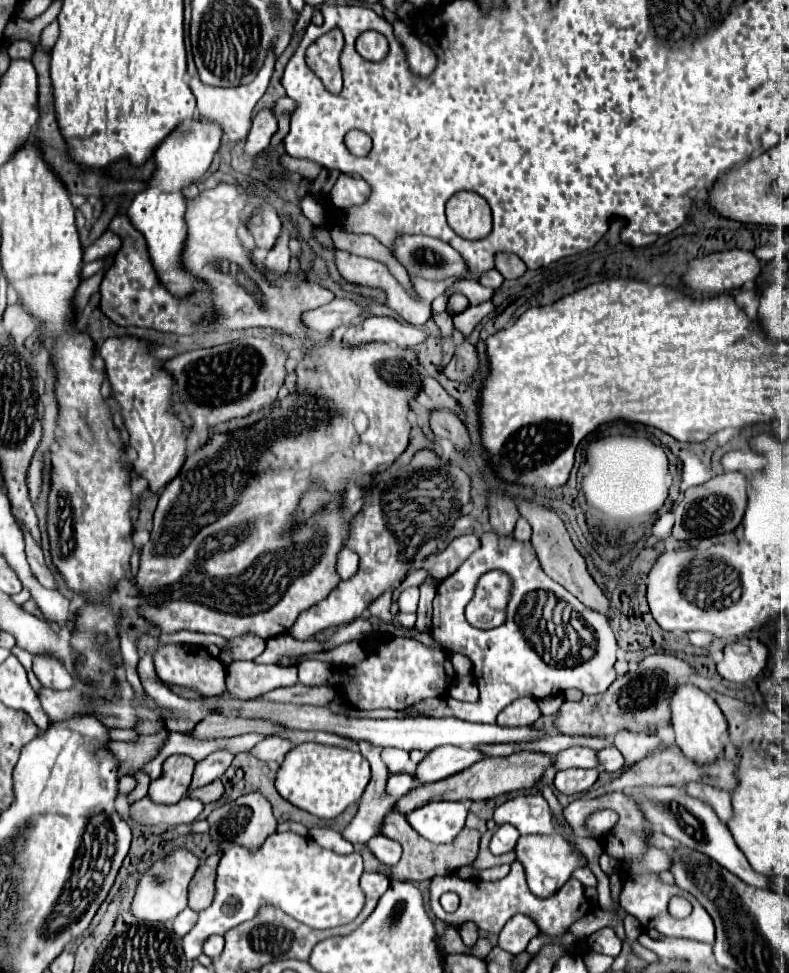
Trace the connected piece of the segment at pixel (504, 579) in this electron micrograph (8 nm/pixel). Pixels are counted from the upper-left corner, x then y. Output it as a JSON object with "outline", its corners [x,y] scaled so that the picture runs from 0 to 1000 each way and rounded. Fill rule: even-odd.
{"outline":[[[634,586],[611,590],[603,600],[603,610],[591,623],[591,637],[606,645],[634,643],[641,635],[641,621],[646,615],[646,594]]]}

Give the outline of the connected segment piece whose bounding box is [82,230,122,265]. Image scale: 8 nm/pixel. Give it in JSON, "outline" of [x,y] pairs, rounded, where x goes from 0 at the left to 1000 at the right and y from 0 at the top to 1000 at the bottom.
{"outline":[[[134,236],[105,261],[105,272],[131,265],[136,260],[147,260],[153,254],[153,246],[139,236]]]}

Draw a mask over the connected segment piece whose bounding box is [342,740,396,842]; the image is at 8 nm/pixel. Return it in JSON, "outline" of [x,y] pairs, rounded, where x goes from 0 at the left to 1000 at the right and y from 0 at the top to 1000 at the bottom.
{"outline":[[[461,761],[454,767],[456,775],[466,781],[471,789],[471,802],[461,812],[461,818],[456,820],[454,837],[433,855],[441,865],[466,865],[471,859],[479,859],[489,839],[502,832],[502,822],[497,822],[497,818],[492,818],[489,814],[494,793],[482,779],[484,769],[477,769],[474,765],[466,765]]]}

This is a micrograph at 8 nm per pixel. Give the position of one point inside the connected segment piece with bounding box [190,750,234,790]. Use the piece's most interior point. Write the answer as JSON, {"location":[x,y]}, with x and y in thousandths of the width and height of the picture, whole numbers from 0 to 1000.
{"location":[271,786]}

